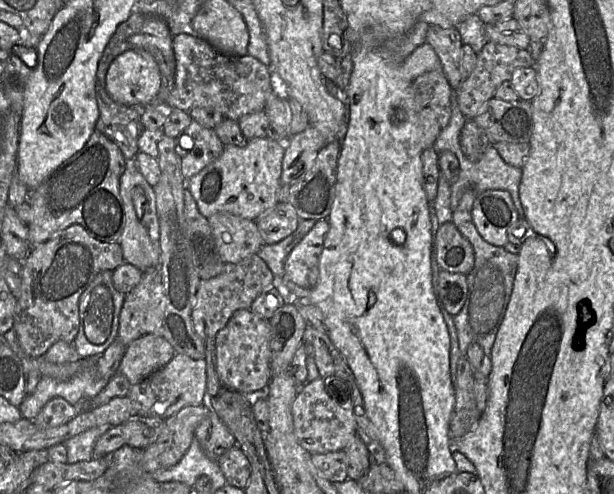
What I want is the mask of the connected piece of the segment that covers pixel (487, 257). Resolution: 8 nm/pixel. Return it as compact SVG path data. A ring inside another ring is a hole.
M472 221L456 227L471 243L475 255L474 266L466 275L468 291L465 303L460 312L453 317L459 350L461 355L466 355L468 347L477 343L484 353L490 356L512 293L514 278L518 269L518 255L508 252L504 247L494 246L486 242Z

